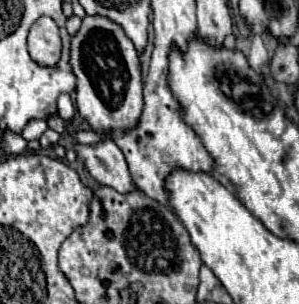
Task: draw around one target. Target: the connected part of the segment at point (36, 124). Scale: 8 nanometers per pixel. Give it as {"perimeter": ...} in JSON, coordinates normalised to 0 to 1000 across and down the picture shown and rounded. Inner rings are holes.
{"perimeter":[[[107,391],[94,401],[87,418],[74,434],[74,451],[87,464],[127,461],[134,447],[161,421],[154,395],[140,391]]]}

